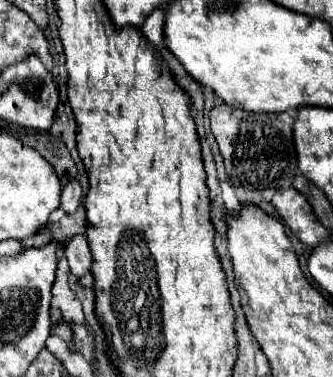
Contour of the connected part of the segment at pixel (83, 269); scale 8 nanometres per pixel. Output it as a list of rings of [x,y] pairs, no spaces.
[[[77,234],[65,244],[65,256],[69,260],[69,268],[73,276],[81,278],[89,274],[93,258],[91,258],[91,250],[89,250],[89,242],[85,234]]]

